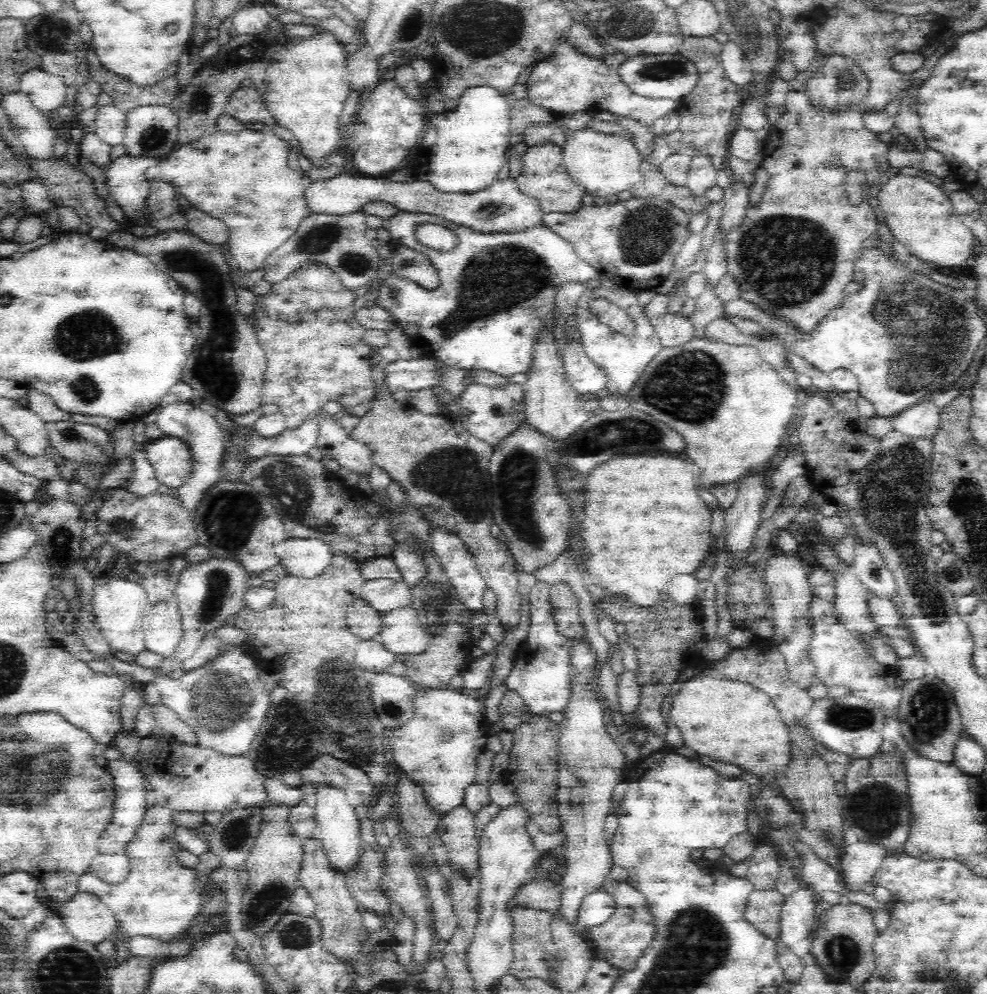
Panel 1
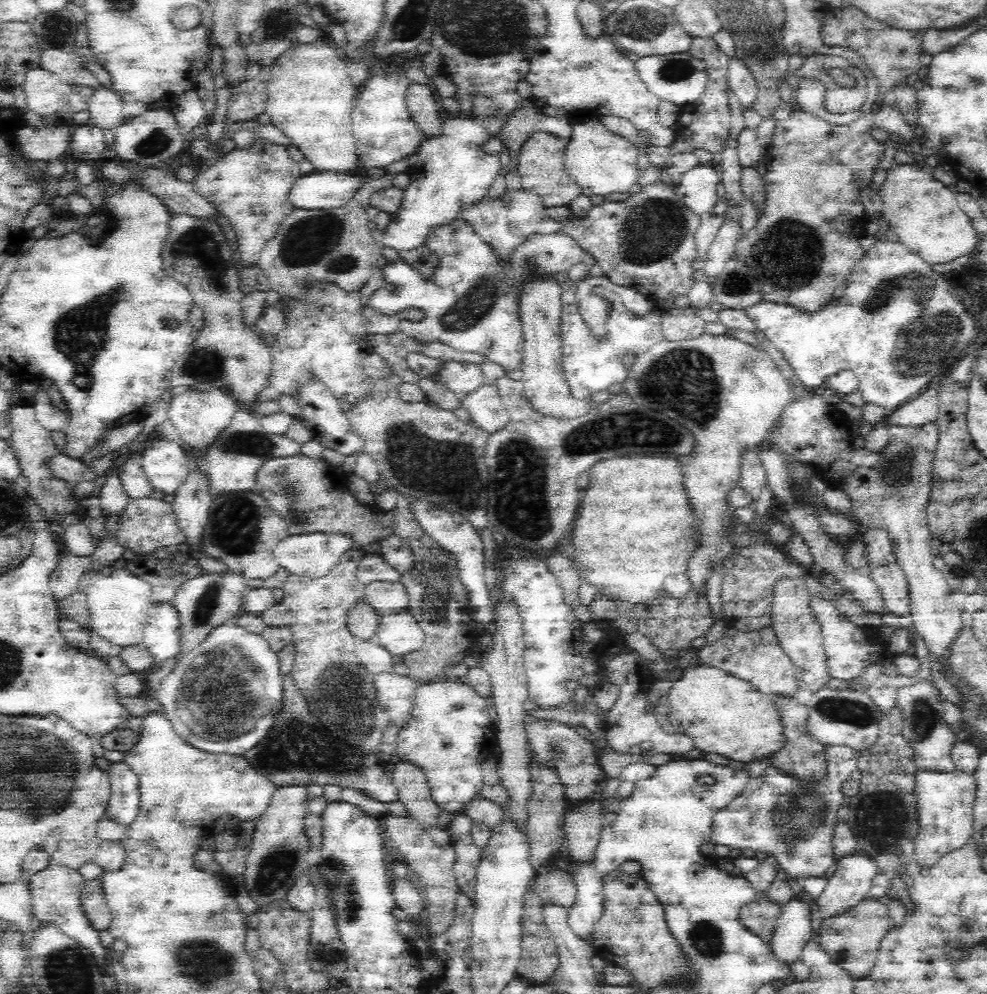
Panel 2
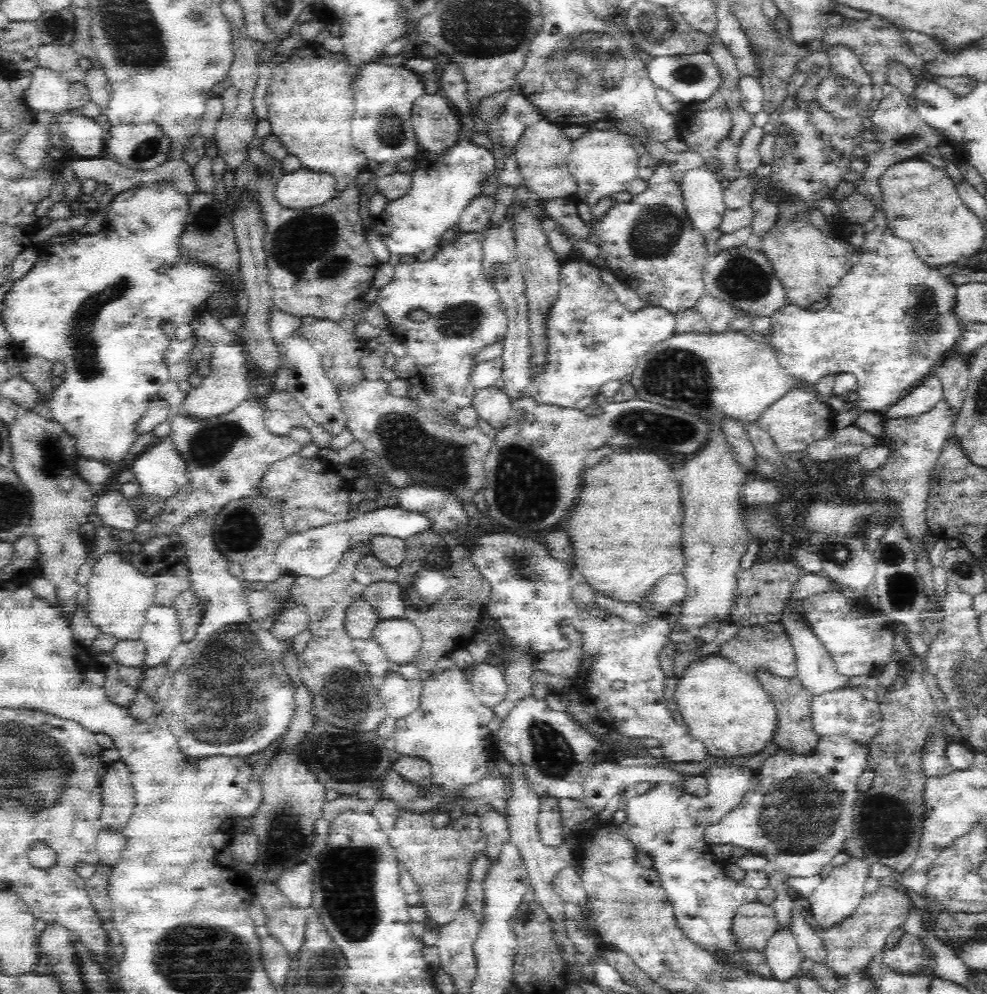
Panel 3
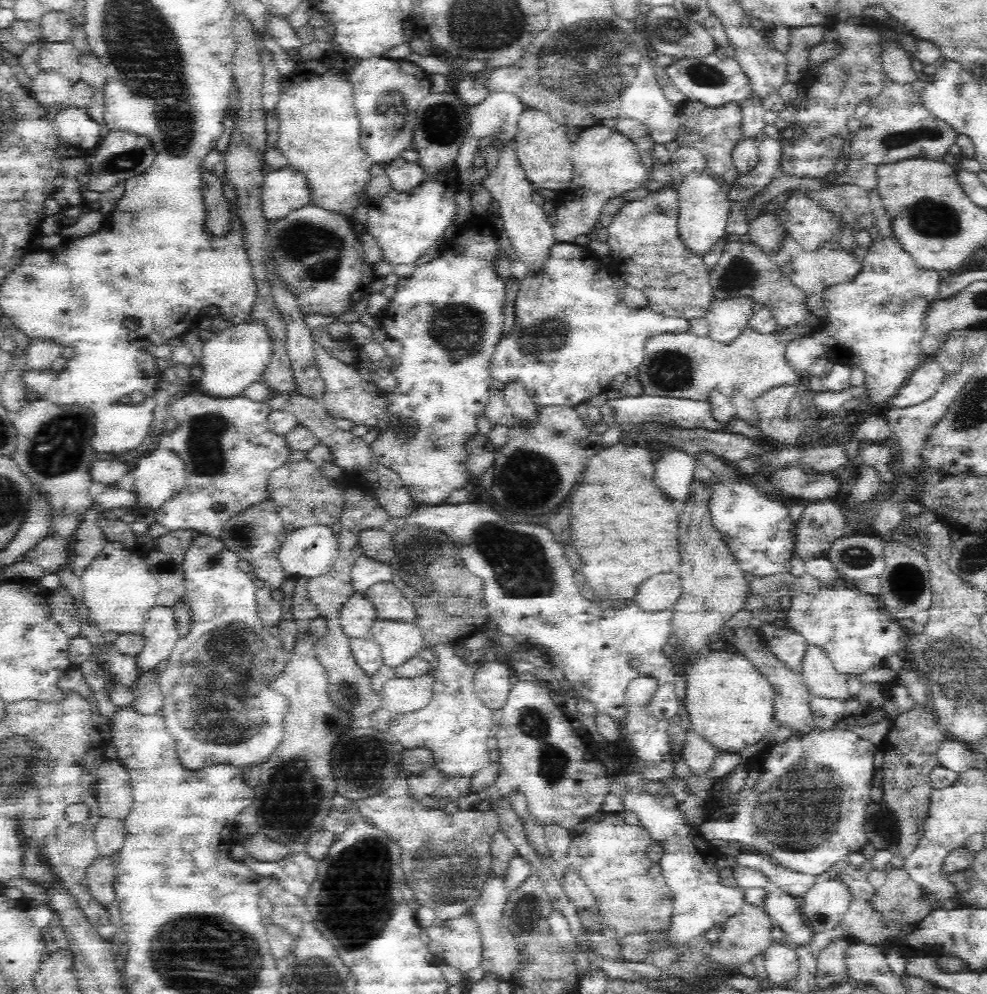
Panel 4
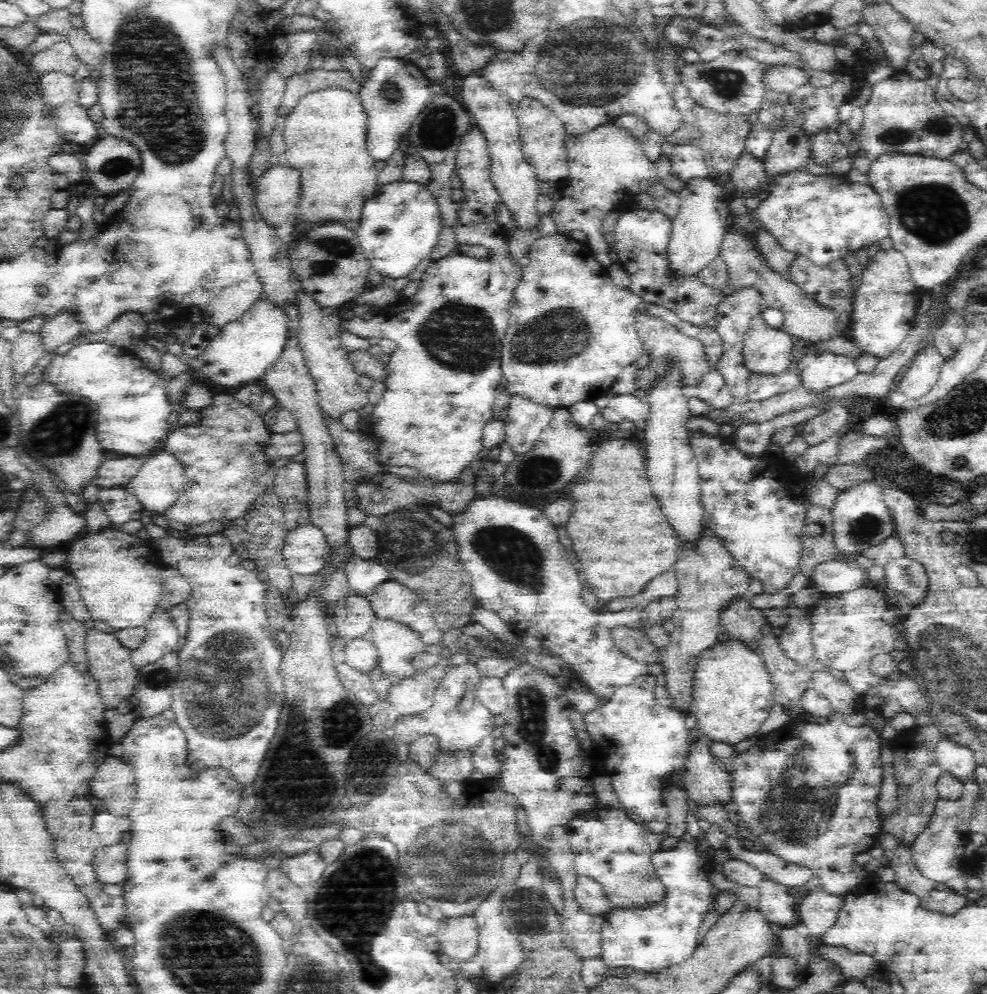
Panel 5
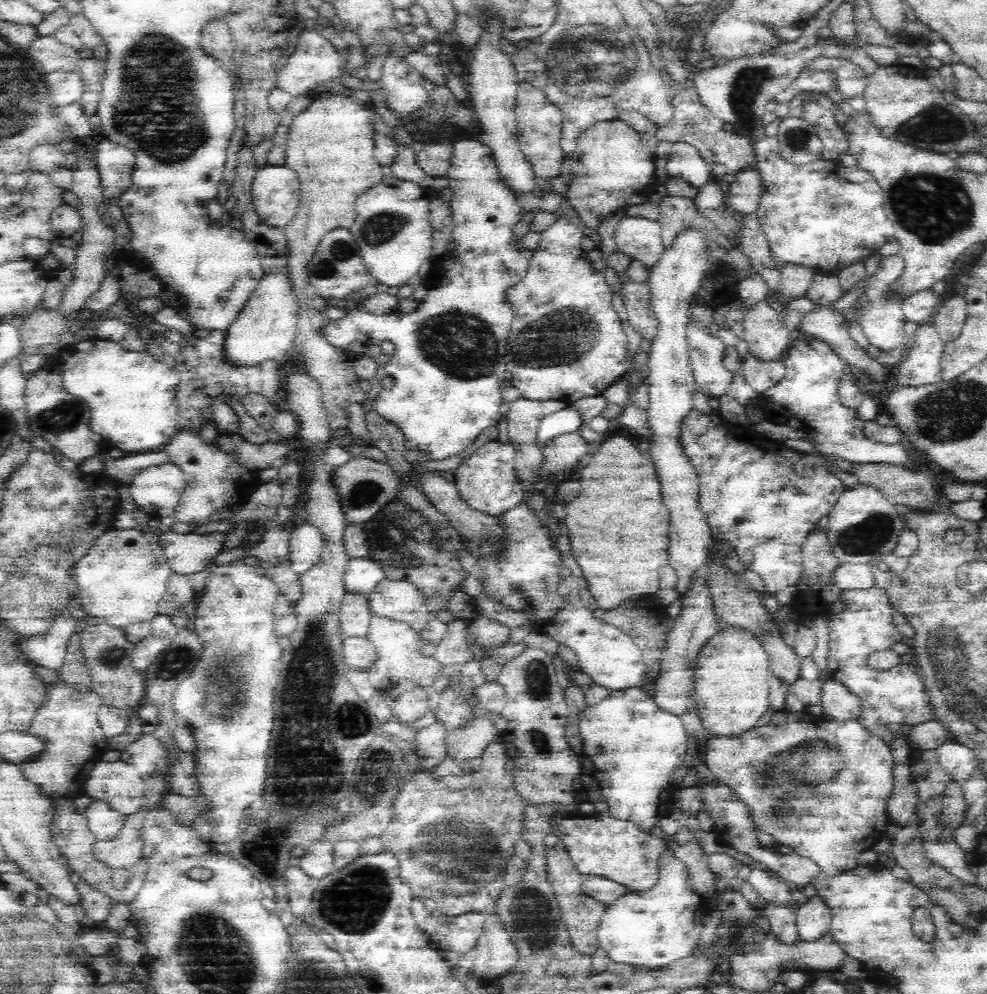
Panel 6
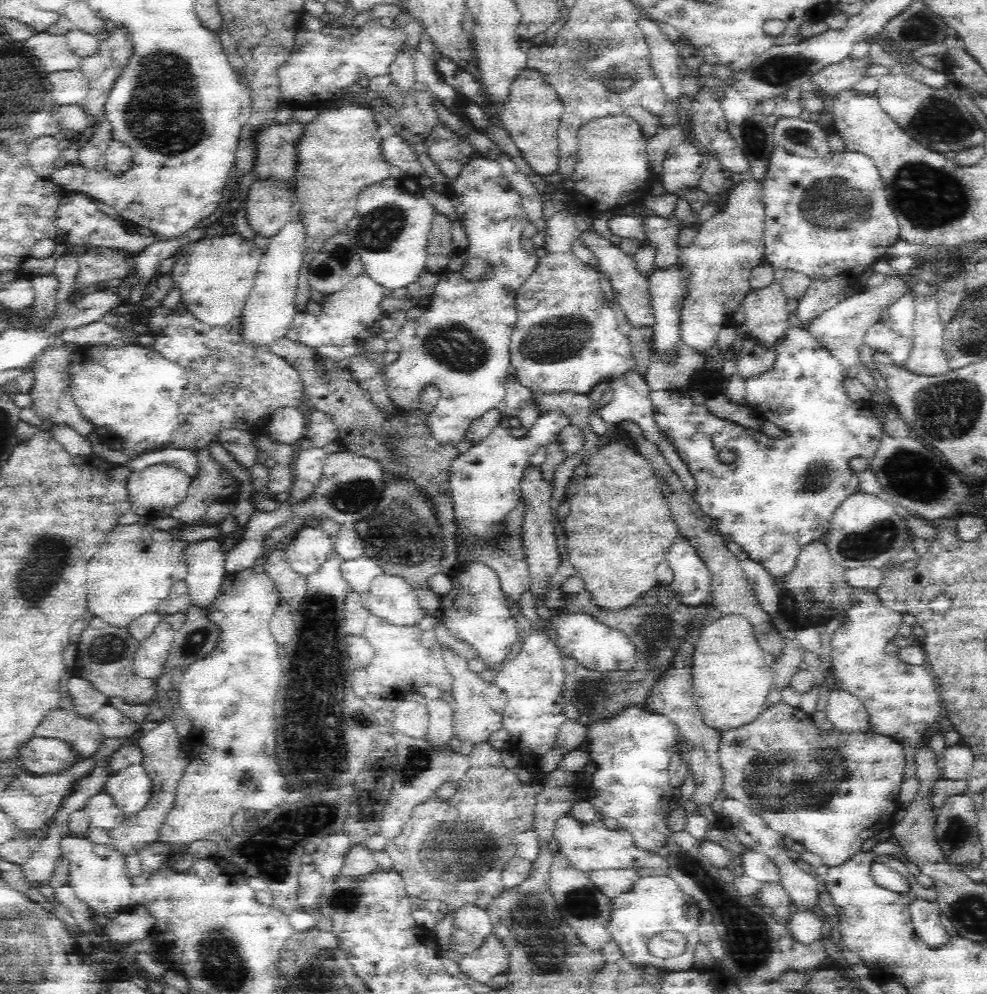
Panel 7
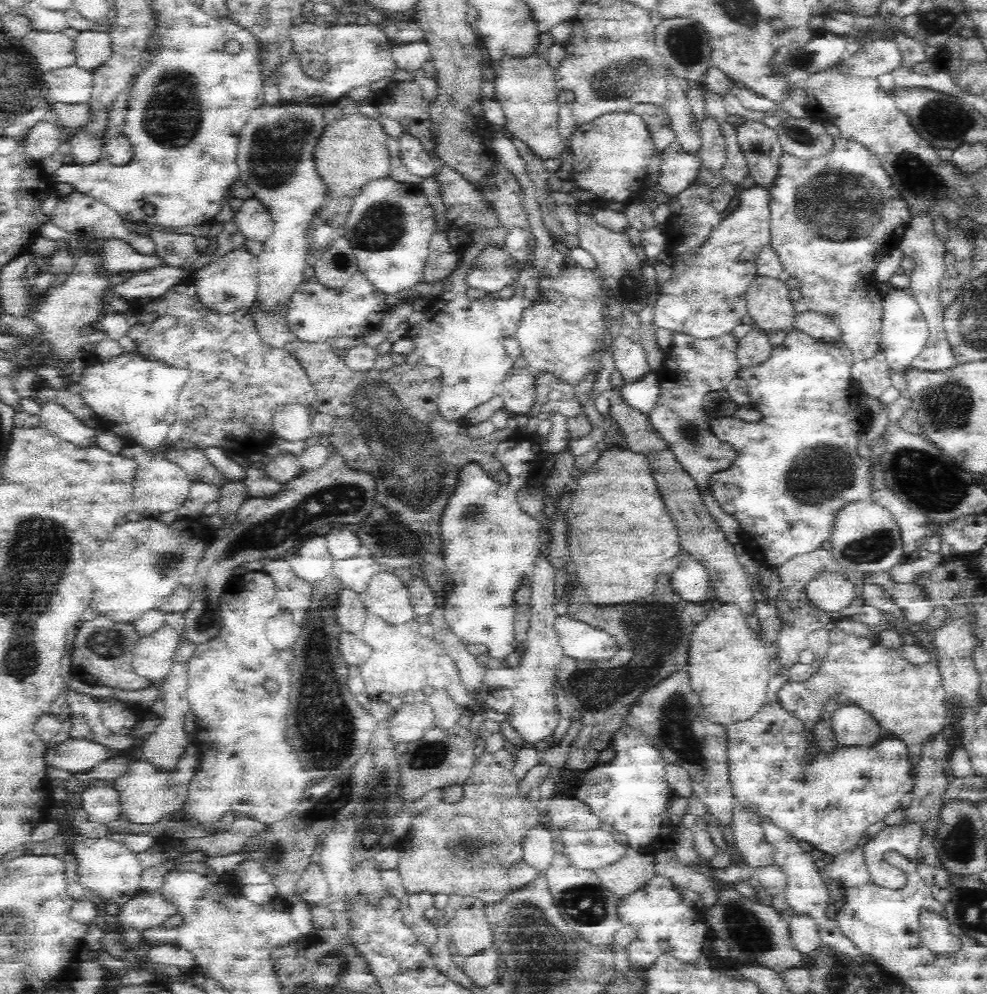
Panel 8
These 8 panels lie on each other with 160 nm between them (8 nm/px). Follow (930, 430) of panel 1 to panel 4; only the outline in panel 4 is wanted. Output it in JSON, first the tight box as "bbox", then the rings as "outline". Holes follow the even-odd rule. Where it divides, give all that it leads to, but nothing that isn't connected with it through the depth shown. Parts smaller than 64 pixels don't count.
{"bbox":[888,356,944,409],"outline":[[[933,356],[927,357],[911,372],[888,406],[903,409],[924,402],[936,394],[944,377],[944,370],[938,361]]]}

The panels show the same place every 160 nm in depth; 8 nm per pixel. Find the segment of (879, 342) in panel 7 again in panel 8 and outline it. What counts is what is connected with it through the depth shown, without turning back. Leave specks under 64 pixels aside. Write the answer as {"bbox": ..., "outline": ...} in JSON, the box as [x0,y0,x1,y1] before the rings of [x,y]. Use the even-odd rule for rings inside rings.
{"bbox":[850,350,891,398],"outline":[[[879,350],[868,361],[856,359],[850,366],[852,378],[859,383],[867,398],[879,396],[891,385],[891,372],[885,356]]]}

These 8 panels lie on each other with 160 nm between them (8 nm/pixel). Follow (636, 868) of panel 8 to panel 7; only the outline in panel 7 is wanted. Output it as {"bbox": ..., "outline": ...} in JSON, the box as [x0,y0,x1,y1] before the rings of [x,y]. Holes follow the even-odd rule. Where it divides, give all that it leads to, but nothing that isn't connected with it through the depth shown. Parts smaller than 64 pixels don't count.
{"bbox":[588,869,640,899],"outline":[[[602,869],[591,872],[588,874],[590,881],[602,891],[608,898],[615,899],[617,896],[620,896],[622,892],[632,890],[634,882],[640,878],[638,871],[636,869]]]}

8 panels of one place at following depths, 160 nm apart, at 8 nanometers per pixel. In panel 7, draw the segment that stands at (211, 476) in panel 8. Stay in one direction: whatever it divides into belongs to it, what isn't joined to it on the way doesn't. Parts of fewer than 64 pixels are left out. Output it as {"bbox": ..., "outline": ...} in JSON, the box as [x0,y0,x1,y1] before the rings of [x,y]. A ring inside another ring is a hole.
{"bbox":[128,446,198,478],"outline":[[[166,446],[163,449],[140,454],[131,458],[128,466],[134,466],[134,472],[144,470],[147,466],[166,463],[166,466],[175,466],[182,469],[191,478],[198,474],[198,453],[195,449],[177,449]]]}

